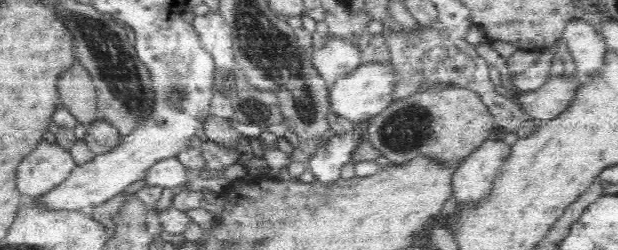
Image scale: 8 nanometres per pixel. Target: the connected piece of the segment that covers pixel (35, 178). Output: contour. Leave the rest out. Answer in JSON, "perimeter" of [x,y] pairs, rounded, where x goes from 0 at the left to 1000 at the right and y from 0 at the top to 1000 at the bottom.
{"perimeter":[[[70,560],[28,680],[31,768],[44,788],[76,776],[105,732],[125,664],[113,608]]]}

